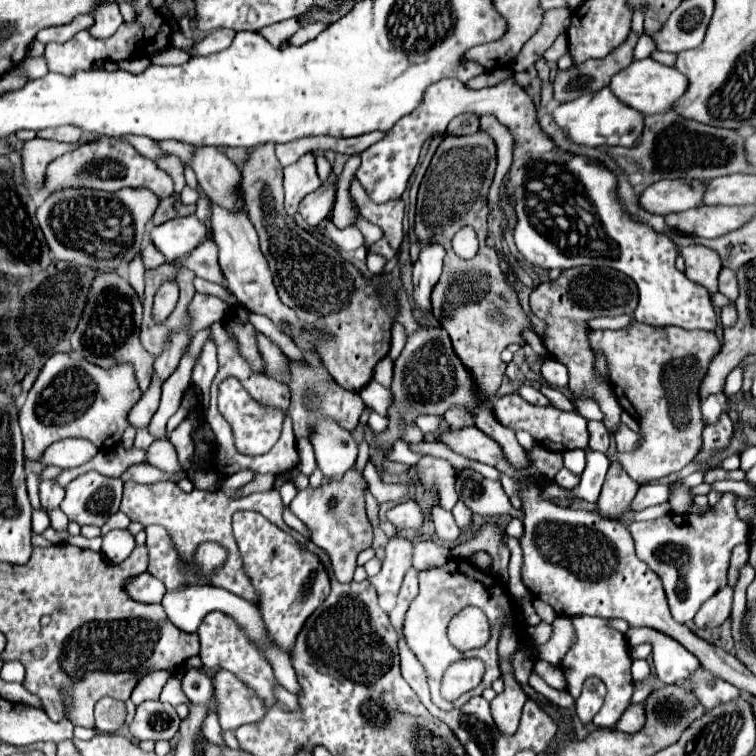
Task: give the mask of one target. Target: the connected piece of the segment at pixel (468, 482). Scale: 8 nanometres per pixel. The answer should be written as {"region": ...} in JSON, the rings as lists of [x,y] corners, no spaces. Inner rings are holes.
{"region":[[[474,470],[458,472],[458,496],[460,500],[480,516],[502,516],[512,512],[508,494],[500,480],[488,480]]]}

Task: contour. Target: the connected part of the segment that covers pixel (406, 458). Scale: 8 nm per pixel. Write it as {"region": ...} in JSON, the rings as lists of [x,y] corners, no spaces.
{"region":[[[394,440],[394,444],[386,450],[386,460],[390,460],[390,462],[402,462],[402,464],[414,466],[420,458],[422,458],[422,454],[410,452],[408,442],[404,442],[404,440]]]}

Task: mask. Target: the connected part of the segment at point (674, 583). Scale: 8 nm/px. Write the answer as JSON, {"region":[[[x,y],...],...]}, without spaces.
{"region":[[[726,492],[716,504],[716,510],[704,516],[666,514],[652,522],[632,522],[628,526],[636,544],[636,556],[662,578],[668,606],[676,622],[692,622],[700,606],[728,584],[730,552],[736,544],[748,542],[748,526],[738,518],[734,500],[736,494]]]}

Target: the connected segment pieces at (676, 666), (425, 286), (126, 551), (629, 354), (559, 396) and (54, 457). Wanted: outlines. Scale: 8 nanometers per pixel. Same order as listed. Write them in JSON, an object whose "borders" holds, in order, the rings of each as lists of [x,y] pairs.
{"borders":[[[[630,628],[626,632],[626,638],[630,646],[634,646],[634,632],[640,632],[642,642],[648,642],[652,646],[652,656],[654,656],[654,672],[664,684],[680,684],[694,668],[700,666],[700,662],[674,638],[668,634],[654,630],[654,628]]],[[[422,244],[420,258],[414,264],[414,274],[412,274],[414,292],[412,292],[412,298],[414,298],[416,308],[422,314],[430,312],[430,308],[432,308],[430,306],[430,294],[432,294],[432,288],[442,274],[444,256],[446,256],[446,250],[442,246]]],[[[110,530],[102,536],[102,556],[114,564],[126,560],[132,554],[134,546],[136,540],[128,530]]],[[[632,320],[632,324],[622,330],[590,330],[588,338],[592,352],[606,356],[608,378],[620,406],[638,420],[644,434],[640,448],[636,452],[626,454],[616,452],[614,460],[622,460],[626,472],[640,484],[660,480],[690,464],[698,454],[698,450],[702,448],[702,430],[704,430],[698,400],[698,384],[702,382],[702,376],[706,376],[710,360],[718,354],[720,348],[718,338],[710,332],[684,330],[678,326],[650,326],[636,320]]],[[[542,386],[542,394],[550,400],[550,404],[552,404],[554,408],[558,408],[558,410],[566,410],[566,412],[574,410],[574,402],[572,402],[566,394],[562,394],[558,388]]],[[[60,440],[58,444],[52,444],[44,456],[42,464],[46,466],[60,466],[60,468],[74,468],[90,462],[98,454],[98,448],[90,444],[88,440]]]]}

